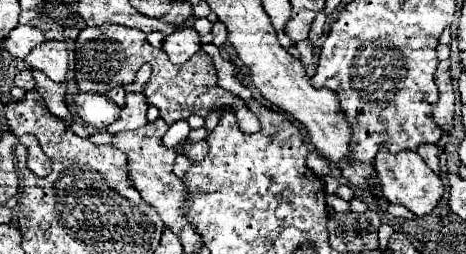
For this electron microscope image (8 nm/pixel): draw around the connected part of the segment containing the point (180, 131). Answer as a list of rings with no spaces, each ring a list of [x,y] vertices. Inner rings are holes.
[[[174,122],[170,128],[168,128],[168,132],[166,132],[166,136],[164,136],[164,144],[166,146],[170,146],[170,148],[174,148],[174,146],[178,146],[180,142],[184,142],[186,138],[188,138],[188,132],[190,132],[190,126],[188,126],[188,122]]]

